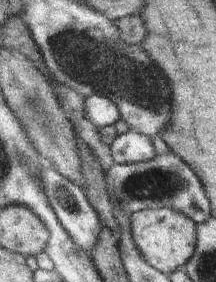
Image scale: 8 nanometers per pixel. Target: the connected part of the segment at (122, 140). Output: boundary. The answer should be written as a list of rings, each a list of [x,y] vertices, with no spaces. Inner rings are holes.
[[[132,130],[119,134],[109,147],[116,163],[146,162],[156,154],[150,137]]]

